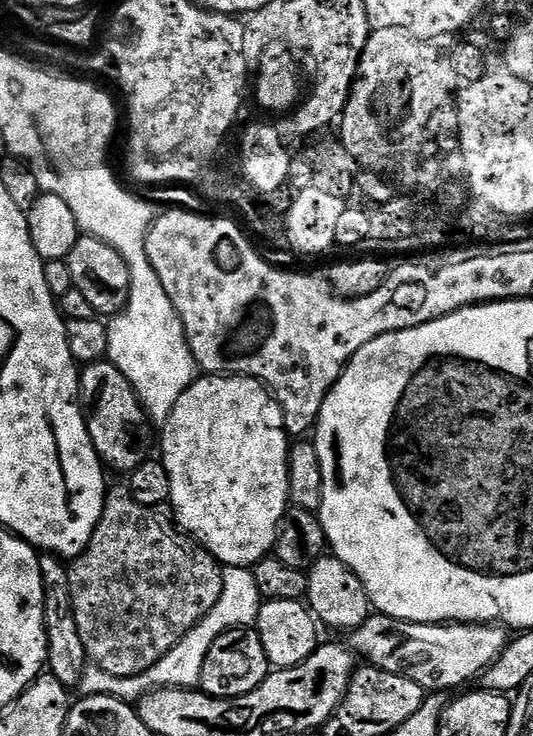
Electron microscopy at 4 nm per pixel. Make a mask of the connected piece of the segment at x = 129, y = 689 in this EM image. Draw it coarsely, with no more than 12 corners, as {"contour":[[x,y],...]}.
{"contour":[[225,567],[222,595],[150,670],[130,678],[85,667],[84,696],[136,702],[154,688],[195,689],[214,638],[253,627],[252,569]]}

